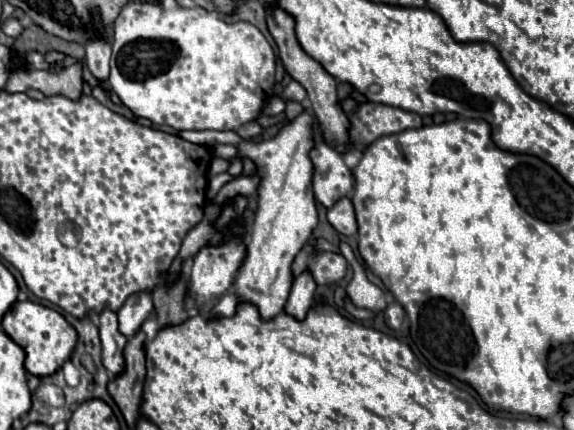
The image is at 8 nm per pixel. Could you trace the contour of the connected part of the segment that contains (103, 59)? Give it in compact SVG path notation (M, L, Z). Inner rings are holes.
M89 39L85 41L85 53L87 53L85 55L87 69L99 79L107 79L111 43L107 39Z

